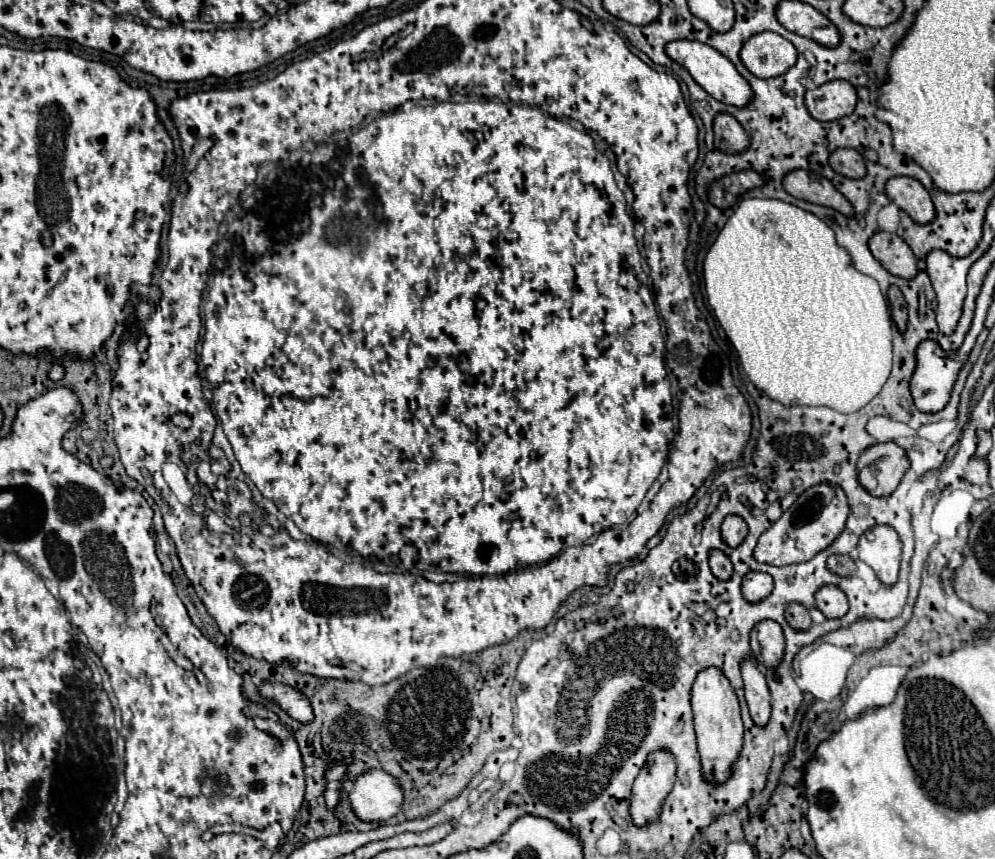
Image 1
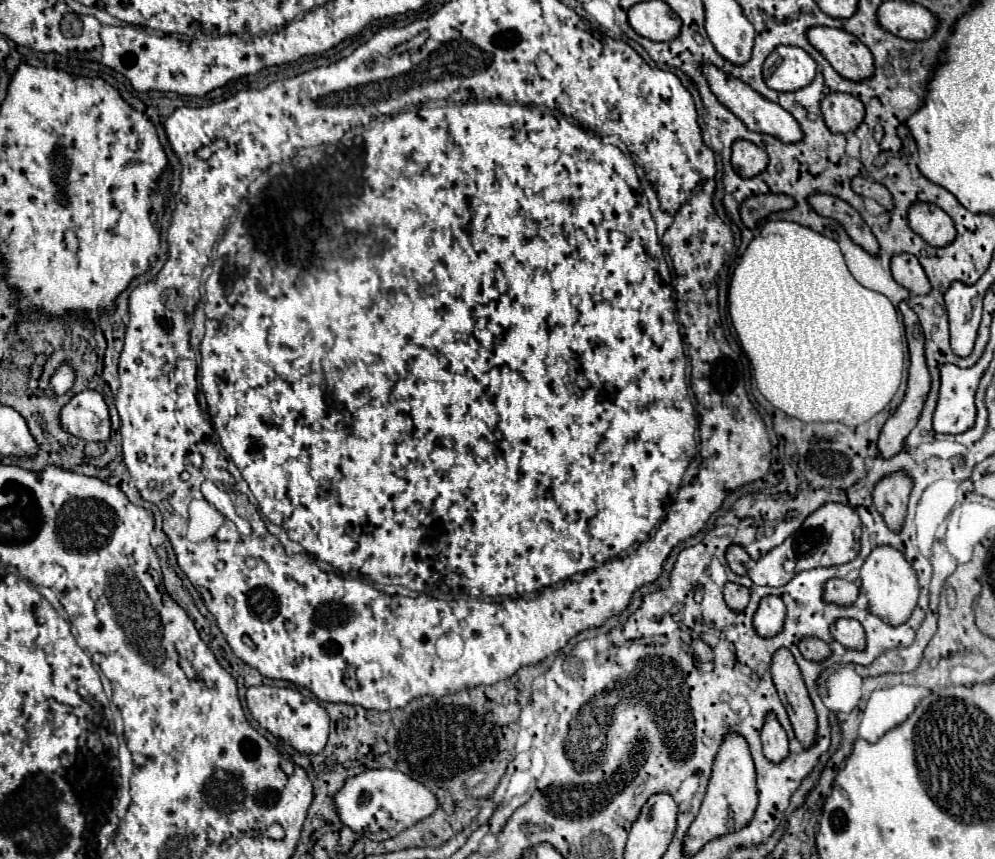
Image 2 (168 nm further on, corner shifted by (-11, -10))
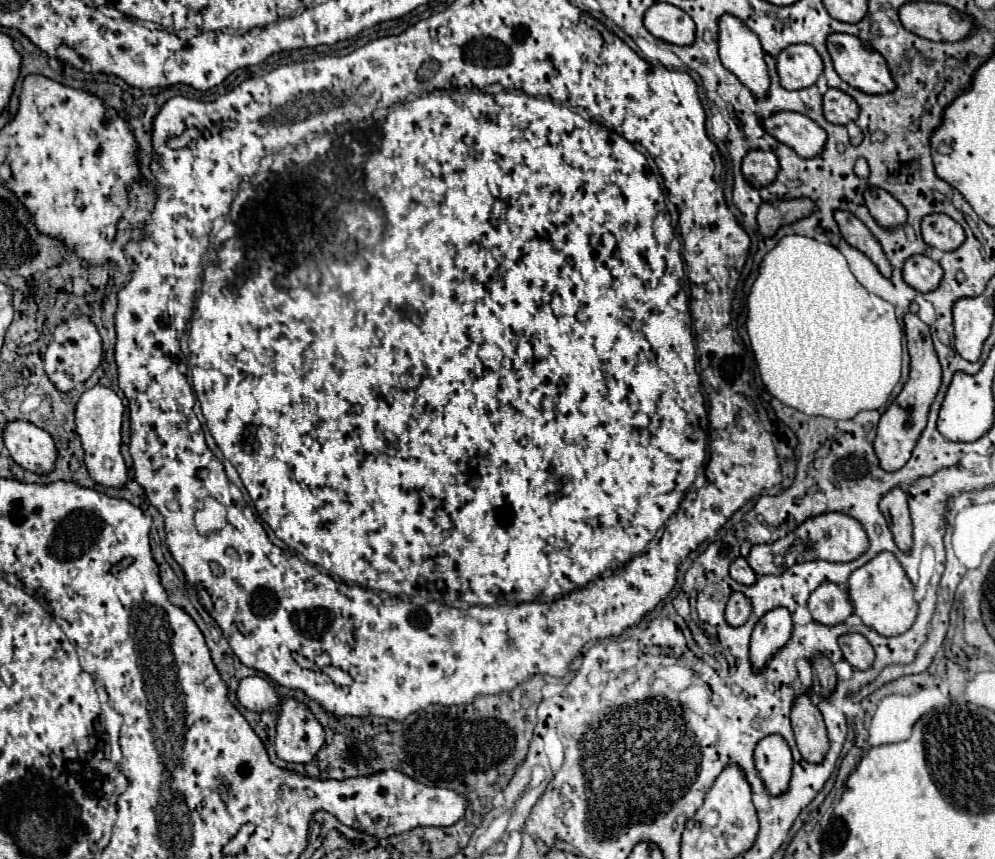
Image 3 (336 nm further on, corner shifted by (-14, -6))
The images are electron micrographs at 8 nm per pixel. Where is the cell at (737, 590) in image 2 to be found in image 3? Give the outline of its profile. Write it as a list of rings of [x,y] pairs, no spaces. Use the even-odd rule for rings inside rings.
[[[733,593],[727,601],[727,609],[725,609],[725,621],[731,627],[741,627],[751,615],[751,603],[743,593]]]

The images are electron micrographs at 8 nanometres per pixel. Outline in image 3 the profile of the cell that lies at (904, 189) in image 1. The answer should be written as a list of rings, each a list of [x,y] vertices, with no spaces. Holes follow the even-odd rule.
[[[941,213],[927,215],[921,223],[921,231],[925,243],[939,251],[955,251],[965,241],[963,227]]]

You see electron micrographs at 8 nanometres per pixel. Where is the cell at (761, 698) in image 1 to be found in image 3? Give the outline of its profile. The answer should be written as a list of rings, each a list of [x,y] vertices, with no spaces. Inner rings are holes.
[[[769,735],[757,743],[755,769],[769,795],[783,795],[789,791],[791,765],[791,749],[781,735]]]

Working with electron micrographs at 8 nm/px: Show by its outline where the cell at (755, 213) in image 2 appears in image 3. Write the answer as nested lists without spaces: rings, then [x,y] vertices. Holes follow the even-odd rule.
[[[805,197],[789,201],[765,201],[757,213],[759,231],[765,237],[773,237],[779,227],[805,219],[807,215],[811,215],[811,211],[815,211],[815,203]]]

